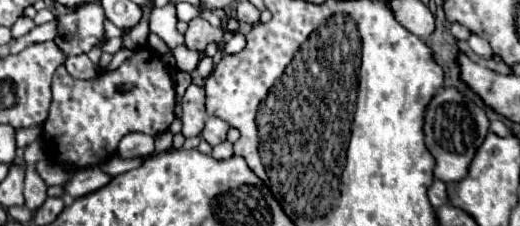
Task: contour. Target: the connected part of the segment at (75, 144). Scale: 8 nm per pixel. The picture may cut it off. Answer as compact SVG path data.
M139 49L131 59L127 59L119 69L115 71L101 71L93 79L75 79L65 71L65 65L59 65L53 83L51 83L51 105L49 115L43 123L41 141L45 147L45 157L53 165L67 165L73 169L79 167L91 167L101 165L109 161L109 157L117 151L119 141L133 131L157 135L169 129L169 125L175 121L175 87L173 79L167 73L161 57L153 53L151 49Z

